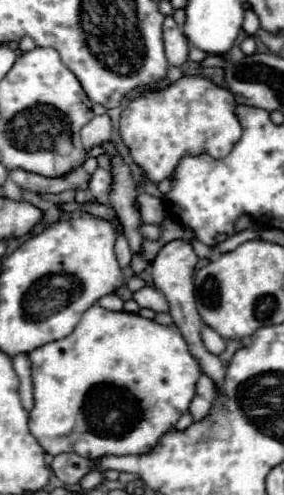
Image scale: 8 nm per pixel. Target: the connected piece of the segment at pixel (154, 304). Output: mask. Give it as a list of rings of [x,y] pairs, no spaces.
[[[144,286],[138,292],[134,292],[134,300],[140,308],[150,308],[154,312],[168,312],[168,302],[164,294],[154,286]]]

